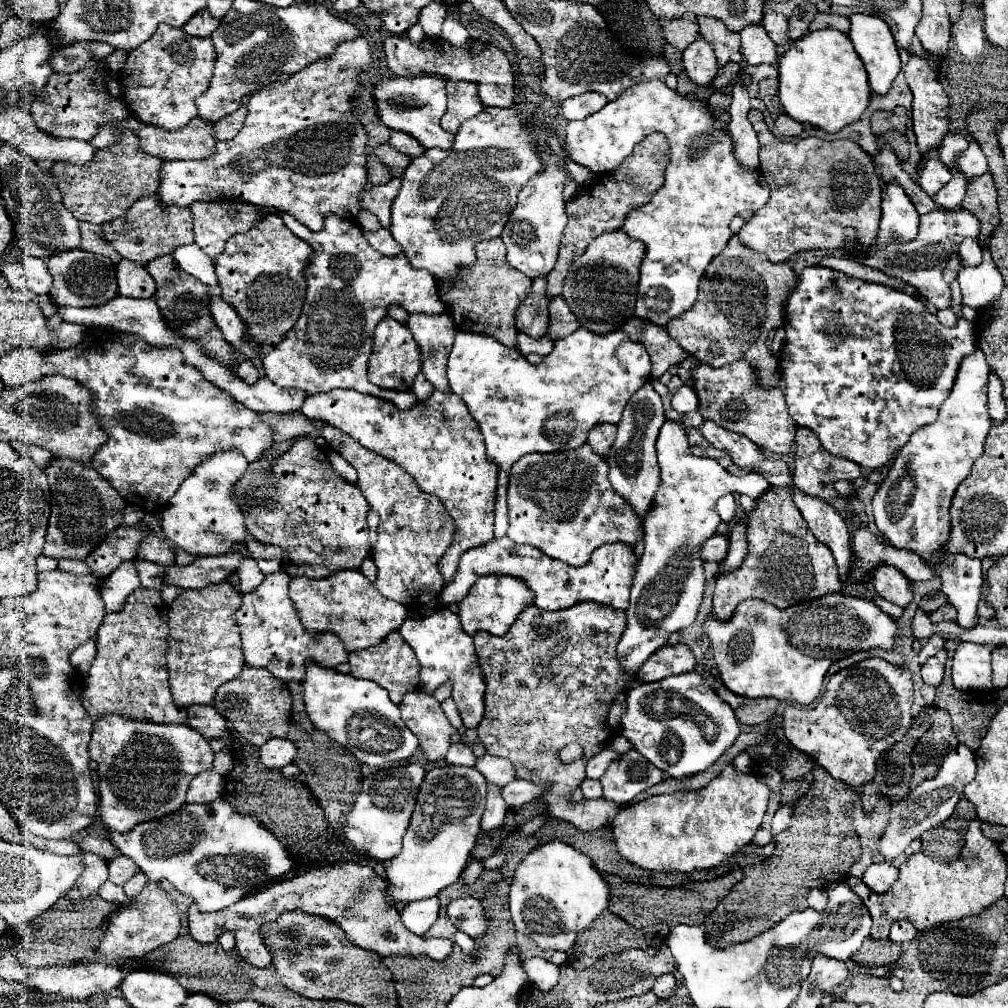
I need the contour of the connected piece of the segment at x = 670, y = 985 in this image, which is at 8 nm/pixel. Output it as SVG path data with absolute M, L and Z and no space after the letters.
M662 973L656 981L654 981L654 987L652 991L658 995L658 997L668 997L672 995L672 991L676 989L676 979L672 973Z

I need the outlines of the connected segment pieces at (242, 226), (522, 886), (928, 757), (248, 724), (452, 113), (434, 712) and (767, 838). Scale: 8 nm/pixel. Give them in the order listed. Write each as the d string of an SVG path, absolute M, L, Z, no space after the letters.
M214 199L214 201L194 201L190 205L192 217L194 217L194 241L202 251L206 251L208 257L216 257L224 251L224 243L236 235L250 231L262 217L270 213L278 213L278 209L270 207L258 207L240 199Z
M548 841L532 849L518 865L512 879L512 921L516 931L532 935L541 949L570 953L576 935L586 931L596 917L608 909L612 899L610 883L596 869L592 859L578 849L562 843Z
M924 707L920 713L926 713L930 717L932 725L914 745L912 787L916 787L924 779L934 777L936 771L940 769L942 759L958 747L958 739L952 731L948 711L944 711L940 707Z
M244 667L242 673L220 685L214 697L214 709L232 723L234 731L246 739L250 745L260 747L270 737L286 737L290 727L290 715L292 715L292 697L286 687L286 683L272 677L266 669L256 667Z
M446 83L446 93L448 109L442 115L440 125L448 133L456 133L464 121L486 109L486 105L478 97L478 89L474 83Z
M408 691L402 701L402 721L416 733L420 747L430 761L444 759L450 747L450 735L456 729L446 719L440 703L424 691Z
M768 809L768 811L766 811L764 821L762 821L762 825L758 827L758 831L756 831L754 839L752 839L752 843L754 843L754 845L766 845L766 843L770 843L770 841L772 841L770 823L772 823L772 815L774 815L774 811L776 811L776 809Z

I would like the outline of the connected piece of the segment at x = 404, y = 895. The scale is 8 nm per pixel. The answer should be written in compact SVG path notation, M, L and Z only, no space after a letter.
M440 763L426 773L410 827L404 835L402 853L386 863L386 893L392 905L406 905L410 901L438 895L444 887L458 881L480 833L484 807L486 779L476 767Z

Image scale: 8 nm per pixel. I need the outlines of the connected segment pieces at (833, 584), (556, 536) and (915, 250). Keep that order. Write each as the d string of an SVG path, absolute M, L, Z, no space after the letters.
M770 487L756 499L754 511L740 515L740 519L748 523L748 555L738 569L716 577L712 605L714 619L726 621L736 605L748 597L758 597L786 609L802 601L842 593L842 583L830 549L810 533L788 487Z
M588 445L558 453L530 453L518 459L508 483L508 537L516 543L538 547L552 559L584 565L592 551L604 543L630 543L642 537L640 519L612 491L608 463Z
M962 207L956 211L950 209L934 209L920 219L920 235L906 245L900 247L876 247L864 255L864 263L872 269L880 269L886 275L906 281L914 289L918 289L928 301L932 301L938 309L950 307L950 285L942 279L942 271L946 269L946 261L952 253L956 253L964 239L976 239L980 233L980 221Z

